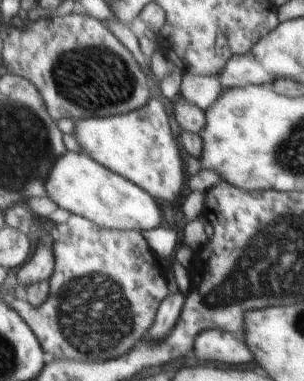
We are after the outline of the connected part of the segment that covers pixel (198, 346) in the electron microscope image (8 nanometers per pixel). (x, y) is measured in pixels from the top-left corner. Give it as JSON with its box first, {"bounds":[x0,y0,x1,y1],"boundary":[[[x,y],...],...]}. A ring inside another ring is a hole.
{"bounds":[193,329,253,365],"boundary":[[[218,329],[198,334],[193,351],[200,361],[216,361],[224,365],[246,365],[253,357],[253,353],[244,347],[242,338],[237,339],[233,334]]]}

